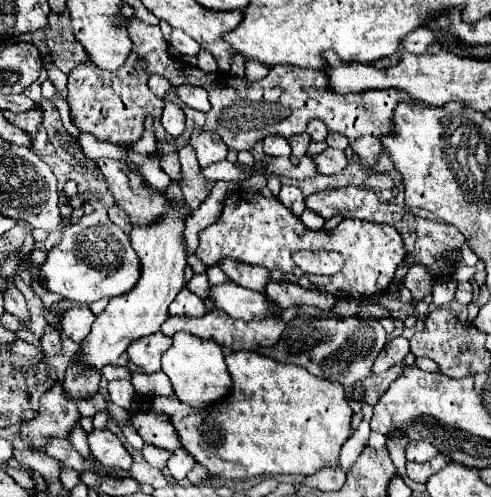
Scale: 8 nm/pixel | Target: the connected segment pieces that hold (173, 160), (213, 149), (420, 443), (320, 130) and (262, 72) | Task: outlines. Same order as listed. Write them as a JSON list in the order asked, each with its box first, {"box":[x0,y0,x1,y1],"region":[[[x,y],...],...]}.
[{"box":[157,154,181,180],"region":[[[161,154],[161,156],[157,156],[157,160],[159,160],[161,170],[163,170],[169,178],[173,178],[173,180],[179,178],[179,174],[181,174],[181,164],[179,164],[179,160],[177,160],[177,154]]]},{"box":[189,128,227,168],"region":[[[195,128],[191,132],[191,140],[189,142],[191,142],[191,146],[197,152],[197,160],[199,160],[201,168],[207,168],[213,162],[225,160],[225,156],[227,156],[227,146],[219,138],[217,132],[207,132],[207,130]]]},{"box":[407,440,439,460],"region":[[[417,440],[417,442],[407,444],[407,458],[409,460],[427,460],[427,458],[433,458],[437,452],[439,450],[427,440]]]},{"box":[307,120,327,142],"region":[[[313,120],[313,122],[307,124],[307,134],[309,134],[311,140],[315,140],[315,142],[325,140],[325,136],[327,136],[327,126],[325,126],[323,122],[319,122],[319,120]]]},{"box":[244,61,269,82],"region":[[[246,61],[244,78],[249,82],[256,82],[266,77],[269,70],[268,67],[258,61]]]}]

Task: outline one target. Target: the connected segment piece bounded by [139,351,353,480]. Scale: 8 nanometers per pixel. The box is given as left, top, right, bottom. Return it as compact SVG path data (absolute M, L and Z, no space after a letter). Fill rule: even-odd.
M235 351L227 356L227 368L233 378L233 390L227 400L211 406L209 410L191 410L183 406L175 396L141 398L145 408L159 410L169 416L171 424L177 428L183 448L211 474L219 474L227 480L249 480L261 474L303 474L311 476L321 468L339 466L341 446L351 436L351 408L345 400L343 386L337 382L327 382L307 374L301 366L283 366L273 358L261 356L255 351Z

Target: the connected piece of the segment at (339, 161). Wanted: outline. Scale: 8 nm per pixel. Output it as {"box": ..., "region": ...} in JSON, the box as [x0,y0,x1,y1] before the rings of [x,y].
{"box":[313,148,347,176],"region":[[[325,148],[321,154],[313,156],[313,162],[315,162],[317,172],[325,174],[325,176],[337,174],[347,166],[345,154],[341,150],[335,150],[335,148]]]}

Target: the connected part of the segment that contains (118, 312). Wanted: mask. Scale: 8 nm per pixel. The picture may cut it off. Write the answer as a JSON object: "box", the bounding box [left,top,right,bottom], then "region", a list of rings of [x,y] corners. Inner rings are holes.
{"box":[75,200,187,372],"region":[[[179,200],[169,202],[171,210],[163,214],[159,220],[147,226],[133,226],[131,230],[131,246],[141,260],[141,276],[137,284],[123,296],[115,296],[109,300],[109,306],[97,316],[89,336],[81,342],[75,358],[79,364],[101,372],[107,364],[117,364],[119,356],[127,350],[127,346],[143,336],[149,336],[161,328],[161,324],[169,316],[169,304],[175,294],[185,286],[183,270],[185,262],[185,218],[187,208]]]}

